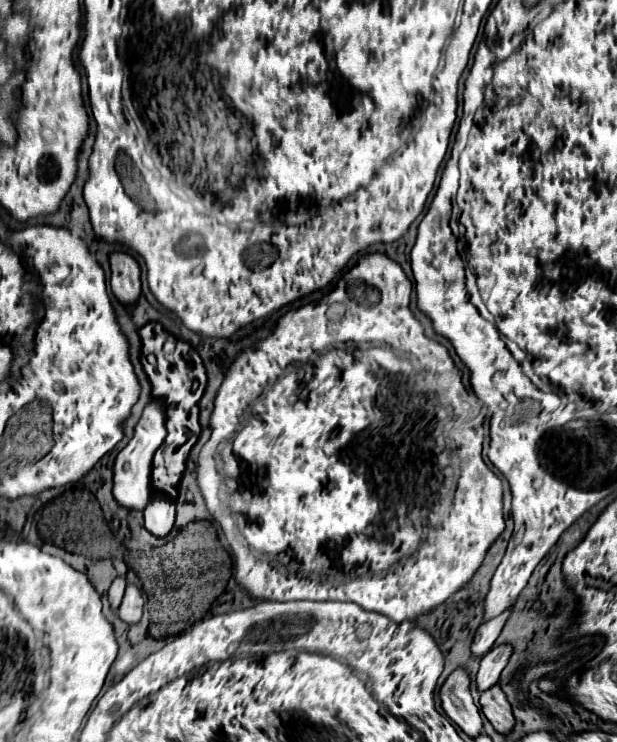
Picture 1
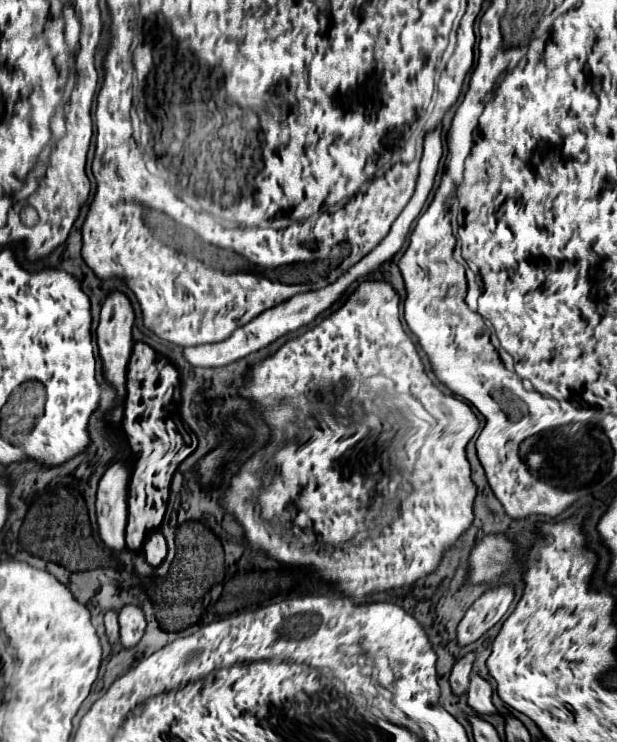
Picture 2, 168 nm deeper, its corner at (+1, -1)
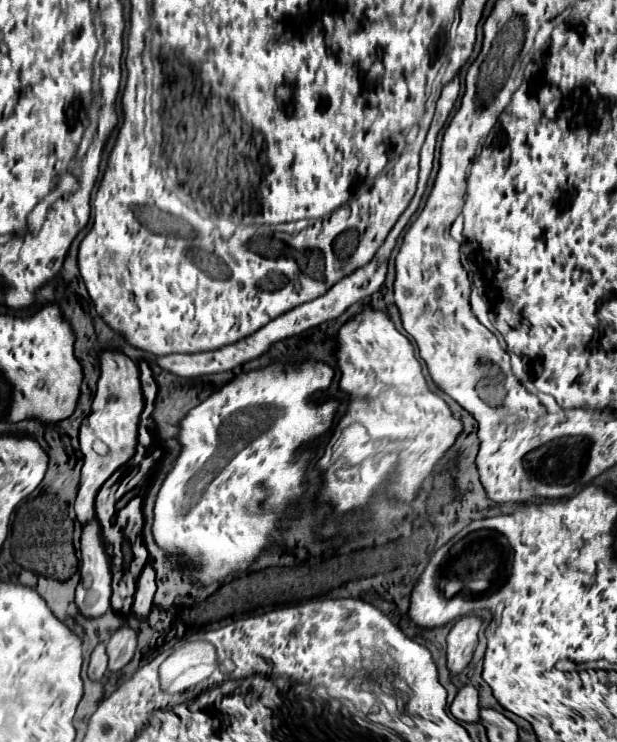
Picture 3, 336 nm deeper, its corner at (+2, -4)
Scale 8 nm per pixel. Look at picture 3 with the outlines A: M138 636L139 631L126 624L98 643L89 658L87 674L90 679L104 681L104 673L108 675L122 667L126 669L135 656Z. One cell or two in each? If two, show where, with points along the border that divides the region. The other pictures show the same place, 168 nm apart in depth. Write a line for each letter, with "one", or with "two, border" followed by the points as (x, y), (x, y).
A: two, border (105, 639), (107, 656), (108, 672)

